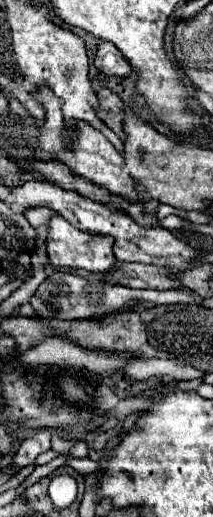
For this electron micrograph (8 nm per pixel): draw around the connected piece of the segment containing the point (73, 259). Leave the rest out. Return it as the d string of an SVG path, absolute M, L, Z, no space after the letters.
M59 215L51 219L51 229L47 237L47 257L53 267L85 269L89 273L107 273L117 265L117 259L113 255L113 239L109 239L107 235L93 235L79 231Z

